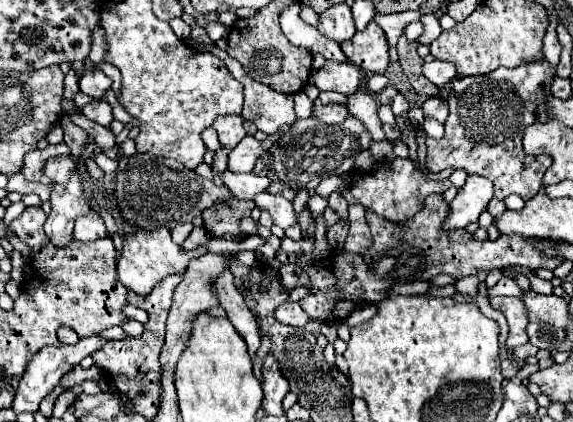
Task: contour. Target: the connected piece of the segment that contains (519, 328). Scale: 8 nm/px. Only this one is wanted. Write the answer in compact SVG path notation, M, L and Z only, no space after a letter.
M491 297L489 299L491 307L501 311L507 317L509 323L509 337L507 337L507 347L513 349L517 345L525 345L529 341L527 337L527 309L519 297Z

